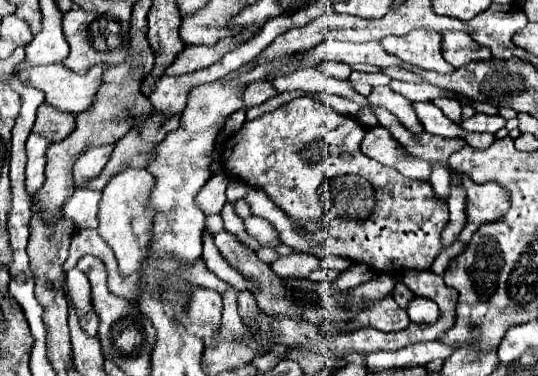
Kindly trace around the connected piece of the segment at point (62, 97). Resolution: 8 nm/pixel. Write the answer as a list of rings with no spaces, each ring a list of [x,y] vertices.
[[[50,64],[50,66],[36,66],[36,68],[26,68],[26,70],[20,70],[16,72],[18,78],[26,84],[26,86],[34,86],[38,90],[42,90],[46,94],[46,102],[62,112],[72,112],[72,114],[78,114],[78,112],[84,112],[86,108],[90,108],[92,100],[94,100],[94,94],[96,90],[100,88],[102,84],[102,74],[104,74],[104,68],[108,70],[110,64],[98,64],[94,66],[90,72],[86,74],[76,74],[72,70],[68,70],[66,66],[62,64]]]

